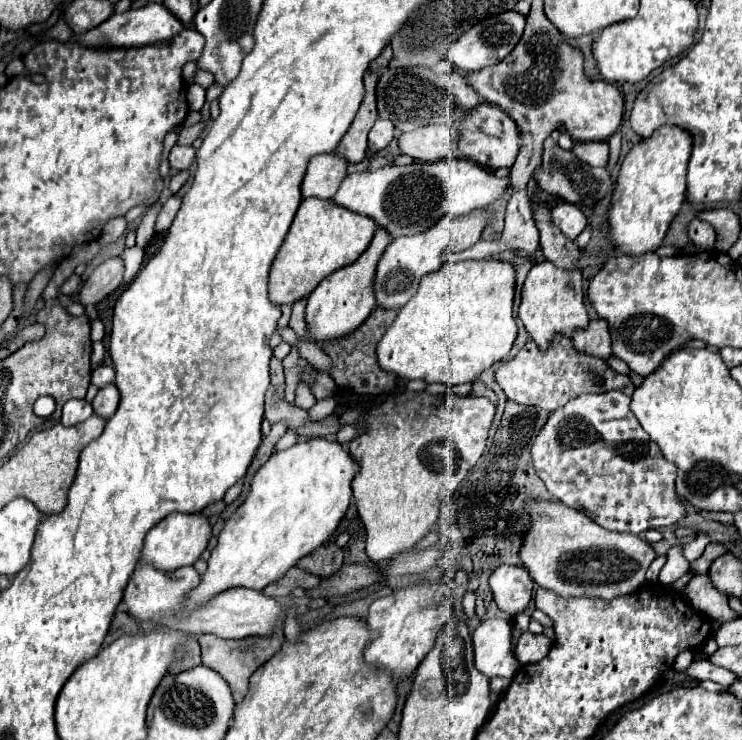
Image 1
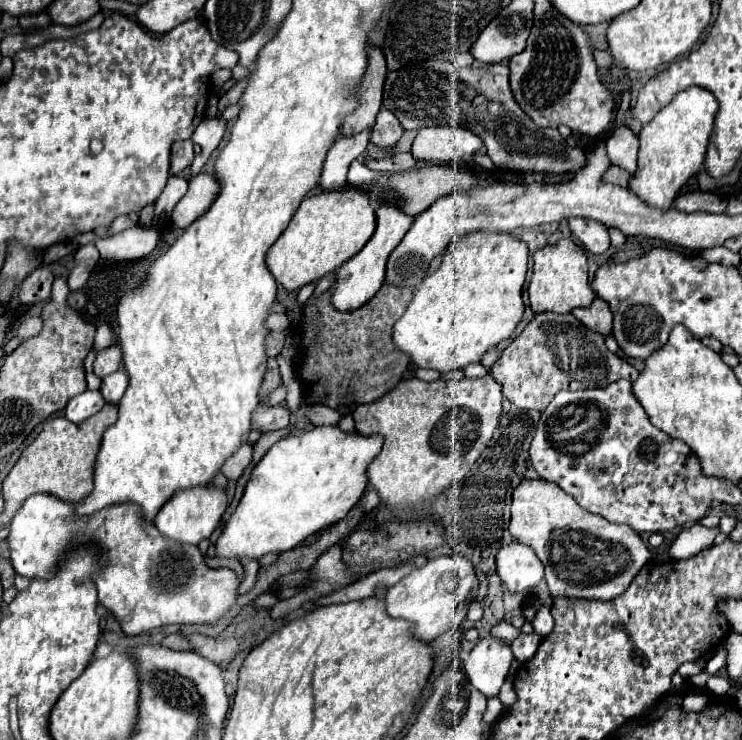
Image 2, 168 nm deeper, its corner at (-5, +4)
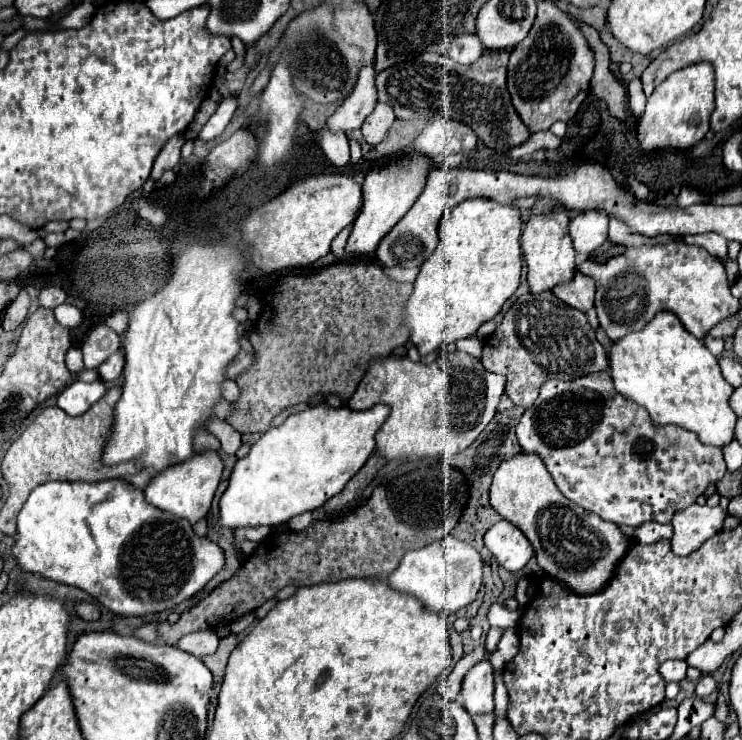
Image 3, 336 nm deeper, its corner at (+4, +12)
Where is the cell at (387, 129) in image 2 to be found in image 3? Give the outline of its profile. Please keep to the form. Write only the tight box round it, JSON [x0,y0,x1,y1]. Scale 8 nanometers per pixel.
[362,102,396,146]

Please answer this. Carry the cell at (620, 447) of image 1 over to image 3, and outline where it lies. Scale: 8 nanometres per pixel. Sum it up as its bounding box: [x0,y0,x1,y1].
[516,372,726,526]

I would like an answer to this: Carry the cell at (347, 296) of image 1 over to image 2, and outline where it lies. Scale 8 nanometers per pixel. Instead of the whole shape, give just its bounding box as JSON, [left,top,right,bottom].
[331,204,415,310]

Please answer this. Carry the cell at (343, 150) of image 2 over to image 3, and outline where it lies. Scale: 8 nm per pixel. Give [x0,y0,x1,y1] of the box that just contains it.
[326,66,376,134]

